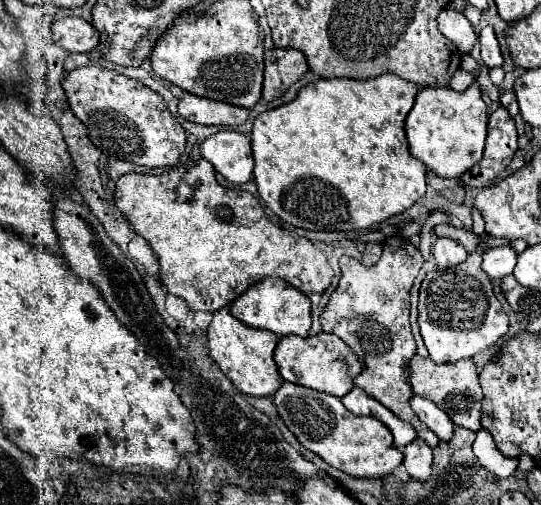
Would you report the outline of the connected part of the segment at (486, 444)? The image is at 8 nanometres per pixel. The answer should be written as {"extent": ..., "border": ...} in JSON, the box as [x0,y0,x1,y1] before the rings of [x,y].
{"extent":[474,428,518,478],"border":[[[484,428],[478,430],[476,442],[474,442],[474,454],[488,472],[494,472],[494,476],[500,476],[500,478],[512,476],[518,468],[518,460],[506,458],[504,454],[500,454],[490,432],[486,432]]]}

